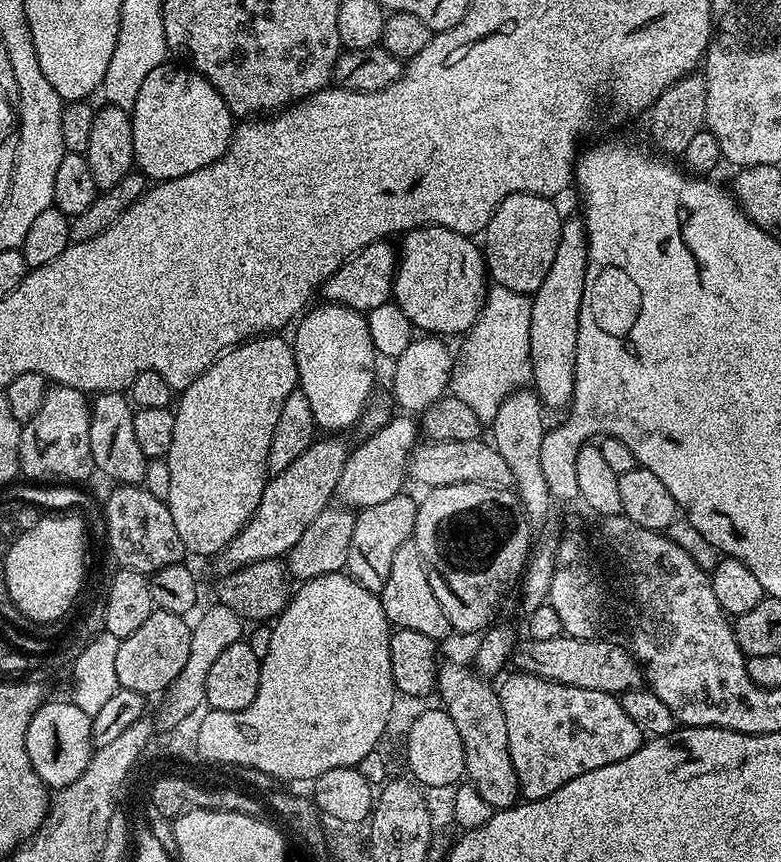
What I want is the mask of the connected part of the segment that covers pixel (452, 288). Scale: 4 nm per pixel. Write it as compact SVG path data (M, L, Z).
M437 224L409 228L401 240L404 241L398 244L392 295L402 314L406 314L413 329L424 334L449 338L468 333L483 308L485 293L490 287L481 245L473 237Z

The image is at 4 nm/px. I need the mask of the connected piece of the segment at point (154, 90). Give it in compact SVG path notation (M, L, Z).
M165 62L147 74L130 111L135 167L152 182L182 178L210 166L227 152L234 131L232 111L212 83L183 63L172 63L176 64Z

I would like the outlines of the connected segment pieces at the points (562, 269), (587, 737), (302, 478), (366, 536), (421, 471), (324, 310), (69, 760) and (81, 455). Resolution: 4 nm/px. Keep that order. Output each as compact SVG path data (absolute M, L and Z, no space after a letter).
M565 219L560 225L558 254L536 292L531 293L530 354L532 363L531 387L545 409L567 409L574 394L574 366L578 350L580 307L588 265L588 232L583 219Z
M516 670L512 674L513 676L505 675L499 681L501 684L498 684L498 691L502 714L506 714L506 738L510 738L510 758L518 774L521 797L525 801L531 802L554 794L554 790L578 778L578 774L610 766L610 762L622 762L622 758L630 758L630 754L634 754L634 750L645 743L644 733L638 730L630 714L622 710L615 695L559 684L558 681L544 680L522 671Z
M320 438L313 441L297 461L269 479L259 499L258 509L248 519L243 530L213 559L212 563L220 572L219 575L228 575L256 561L279 559L287 555L307 526L314 522L324 508L329 507L349 451L338 438L324 439L328 440Z
M401 494L389 498L387 502L378 502L378 506L362 508L355 513L354 535L350 538L346 571L359 584L366 586L366 590L378 594L382 586L386 586L386 578L390 578L390 566L394 563L394 553L398 546L413 539L416 505L415 499L411 500L407 494Z
M484 438L466 442L433 440L417 443L410 457L410 476L418 483L425 484L423 487L428 490L455 484L481 484L491 488L511 489L514 484L510 466L506 466L496 445Z
M321 303L321 308L313 307L299 317L296 328L296 340L291 341L292 353L296 355L296 369L300 375L299 391L306 394L310 401L310 410L314 410L317 429L328 434L340 434L343 428L361 423L361 417L370 404L368 395L372 392L372 371L376 368L378 353L374 342L370 342L368 318L365 313L356 312L344 304Z
M67 699L51 700L41 704L30 718L30 726L26 730L26 754L30 754L30 766L34 766L34 774L38 774L44 787L59 790L70 786L70 782L86 770L92 759L92 717Z
M65 384L45 392L34 418L20 430L20 470L32 482L84 482L94 476L90 454L90 400L85 393Z

